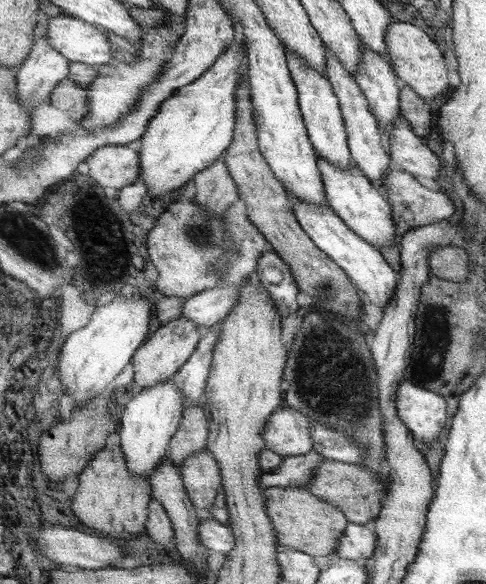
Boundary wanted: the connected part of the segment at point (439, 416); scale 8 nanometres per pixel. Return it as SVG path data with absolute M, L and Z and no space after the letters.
M405 380L398 386L397 406L399 418L418 443L447 440L451 416L443 395Z

